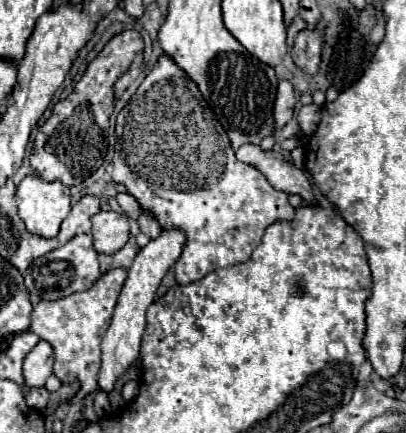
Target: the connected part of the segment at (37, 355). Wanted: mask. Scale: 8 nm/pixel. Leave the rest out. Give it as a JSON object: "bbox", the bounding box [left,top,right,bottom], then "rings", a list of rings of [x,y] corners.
{"bbox":[23,339,55,393],"rings":[[[43,339],[27,353],[23,361],[23,375],[25,375],[25,387],[23,391],[27,393],[31,387],[43,387],[47,377],[53,373],[53,361],[55,353],[51,351],[51,345]]]}

